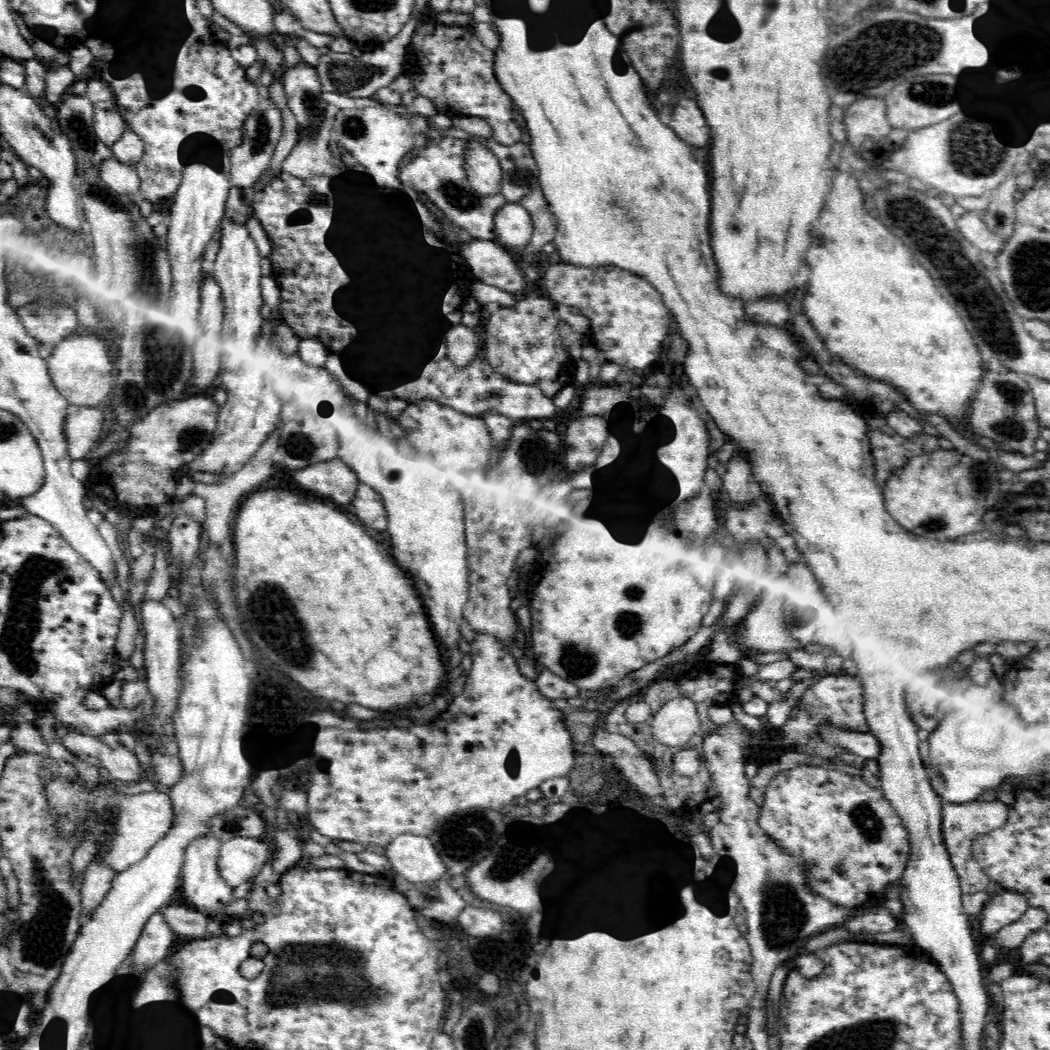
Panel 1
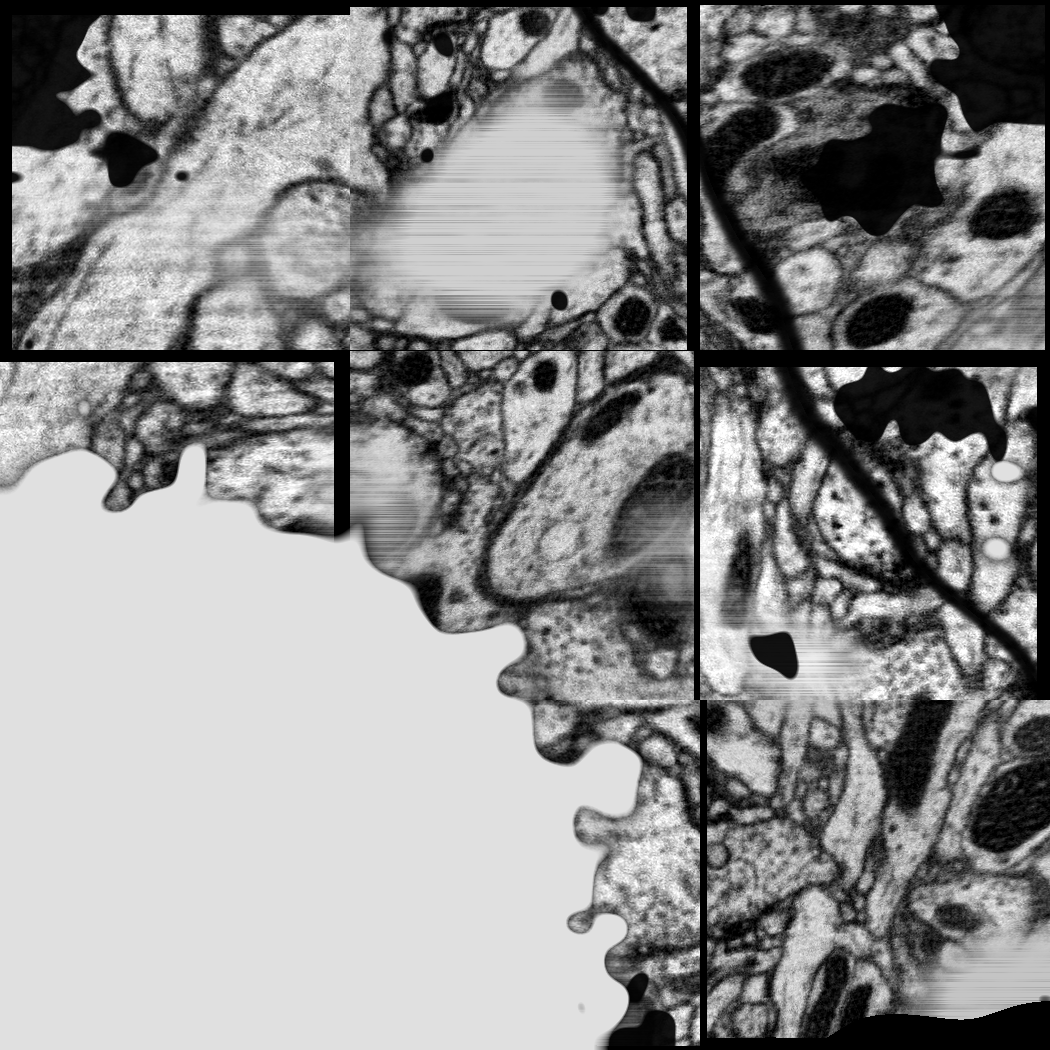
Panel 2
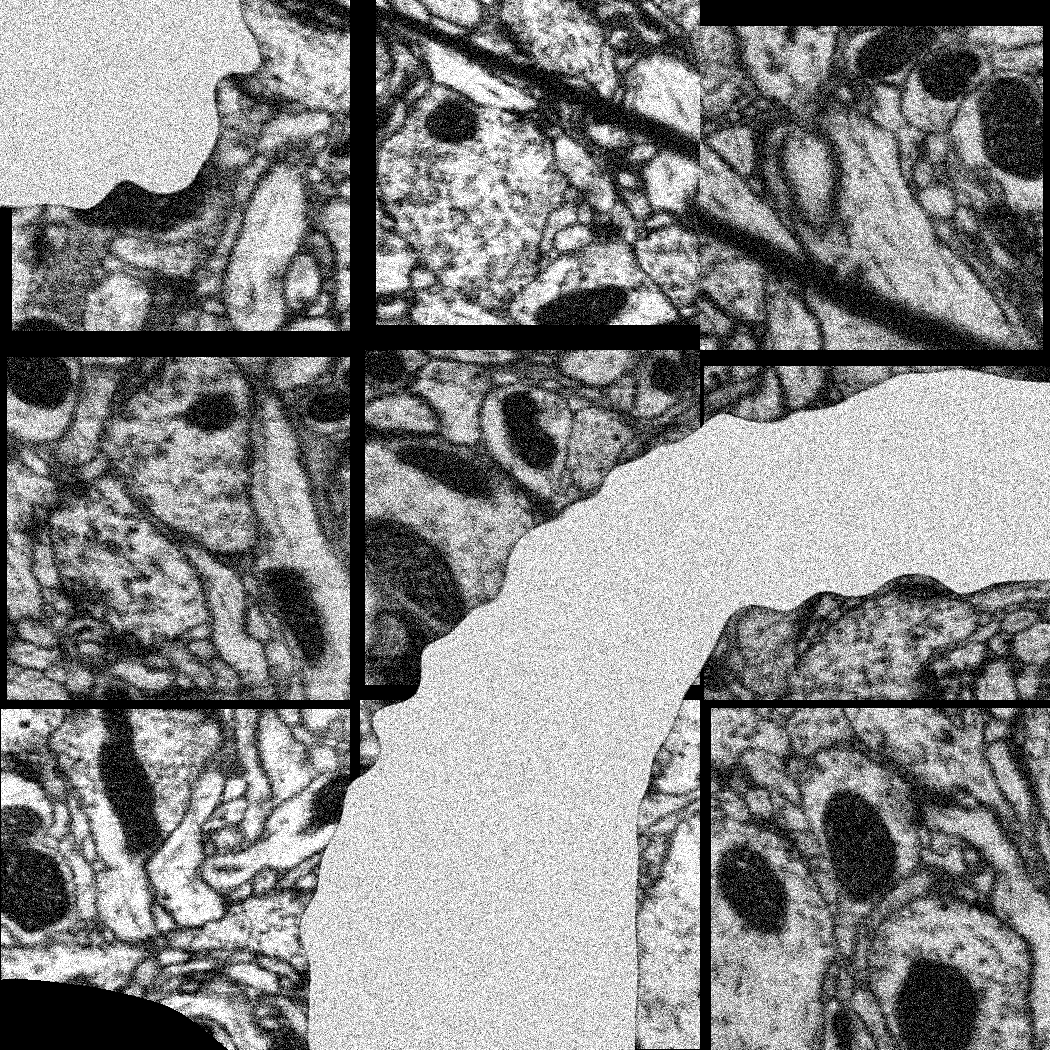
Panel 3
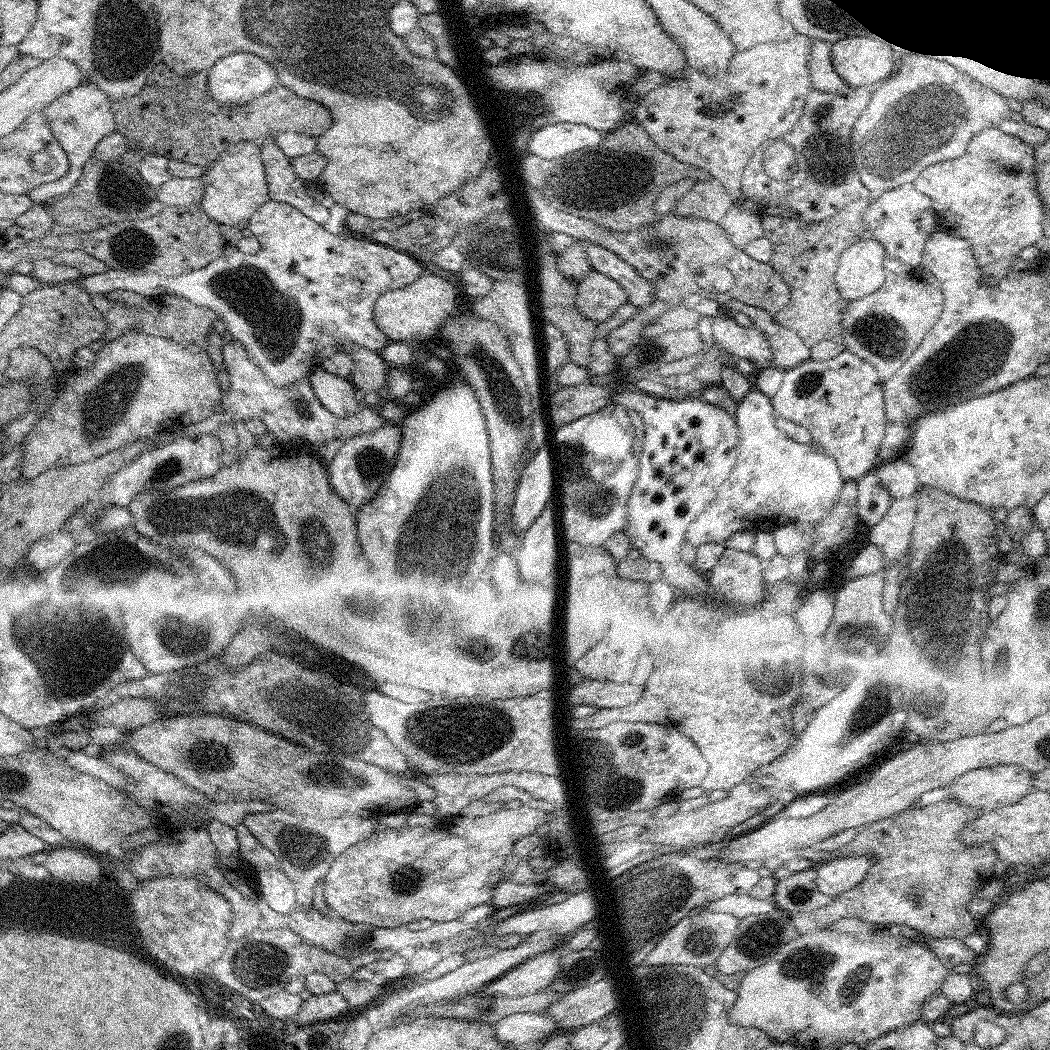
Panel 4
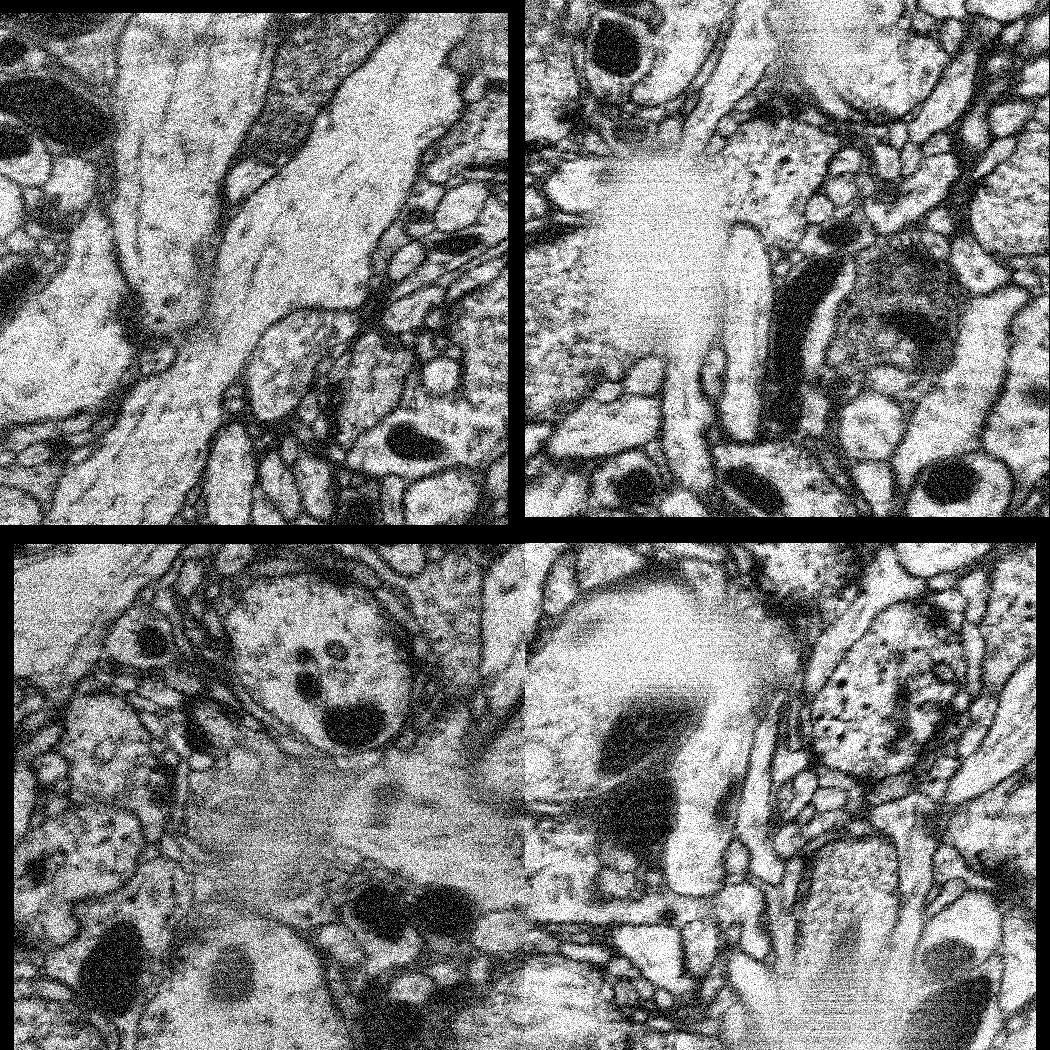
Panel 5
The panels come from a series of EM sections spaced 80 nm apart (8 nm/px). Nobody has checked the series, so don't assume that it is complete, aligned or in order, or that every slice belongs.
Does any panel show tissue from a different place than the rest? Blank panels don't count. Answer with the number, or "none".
4

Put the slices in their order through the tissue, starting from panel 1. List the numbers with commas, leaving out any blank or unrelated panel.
1, 5, 2, 3

